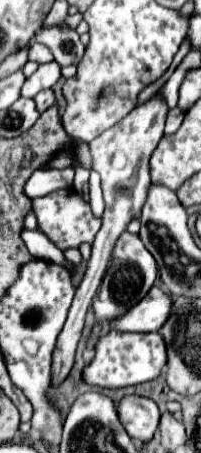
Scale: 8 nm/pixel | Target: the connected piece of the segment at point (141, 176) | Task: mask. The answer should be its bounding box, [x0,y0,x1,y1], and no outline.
[51,93,169,387]

